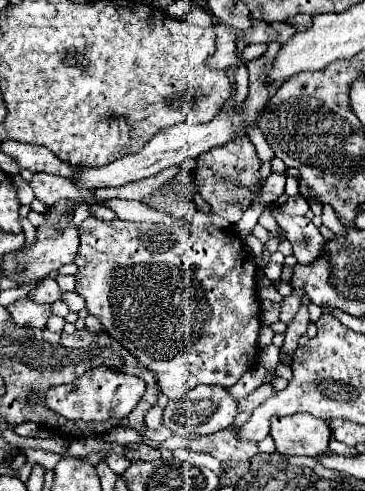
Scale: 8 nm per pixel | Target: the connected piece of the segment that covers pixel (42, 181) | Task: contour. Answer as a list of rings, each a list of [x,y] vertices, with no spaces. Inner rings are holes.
[[[35,173],[31,187],[35,191],[35,197],[43,201],[45,205],[53,205],[59,199],[83,199],[86,203],[97,203],[93,190],[77,189],[71,185],[69,179],[57,177],[51,173]]]

